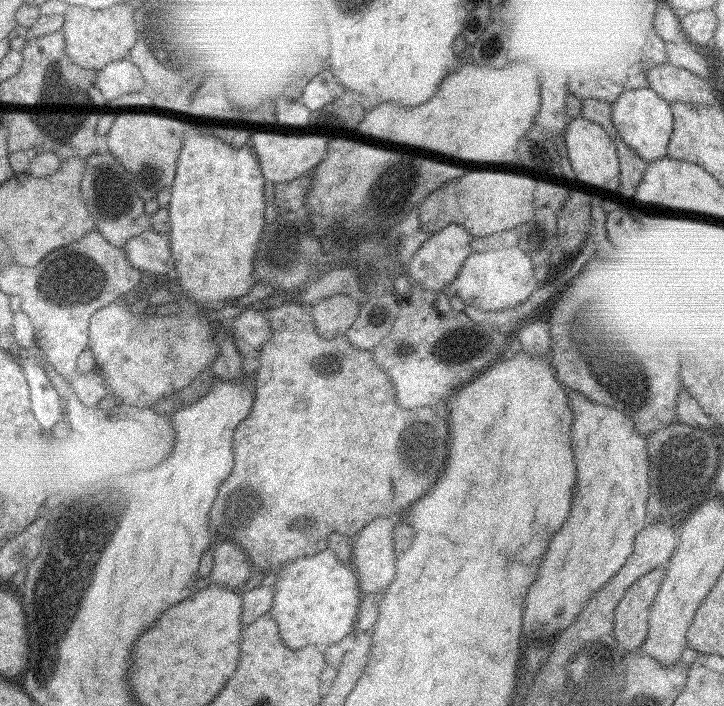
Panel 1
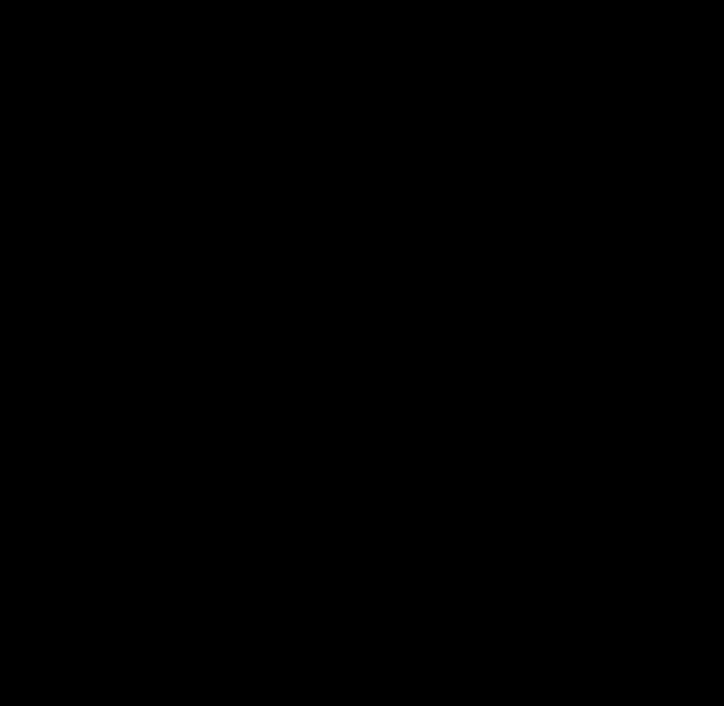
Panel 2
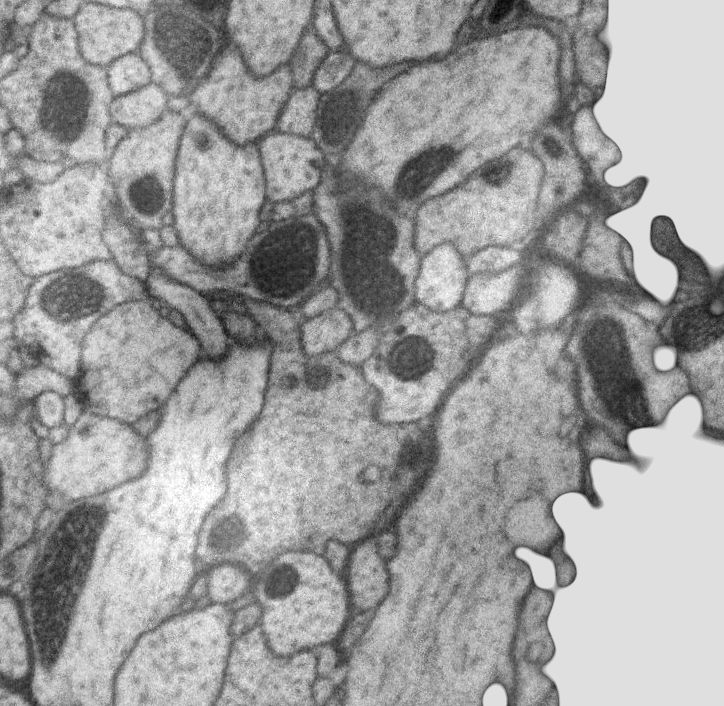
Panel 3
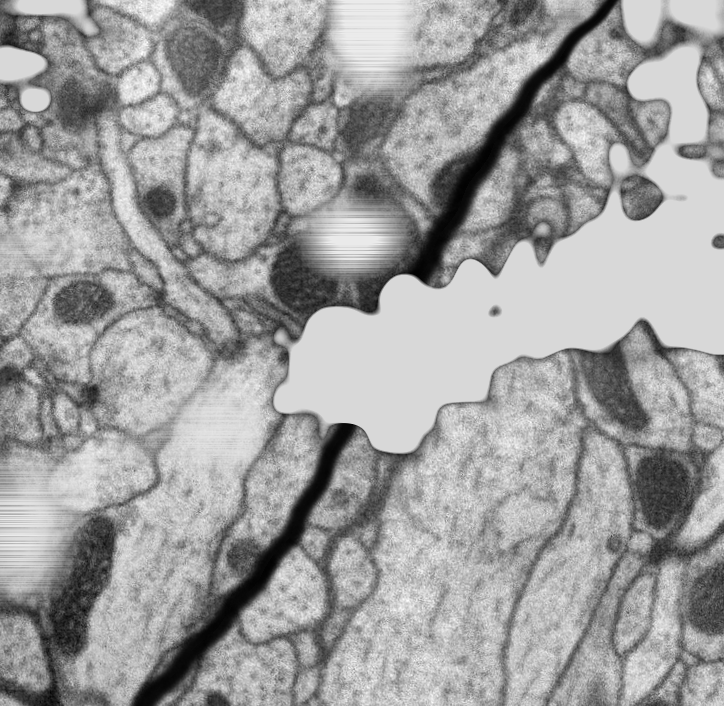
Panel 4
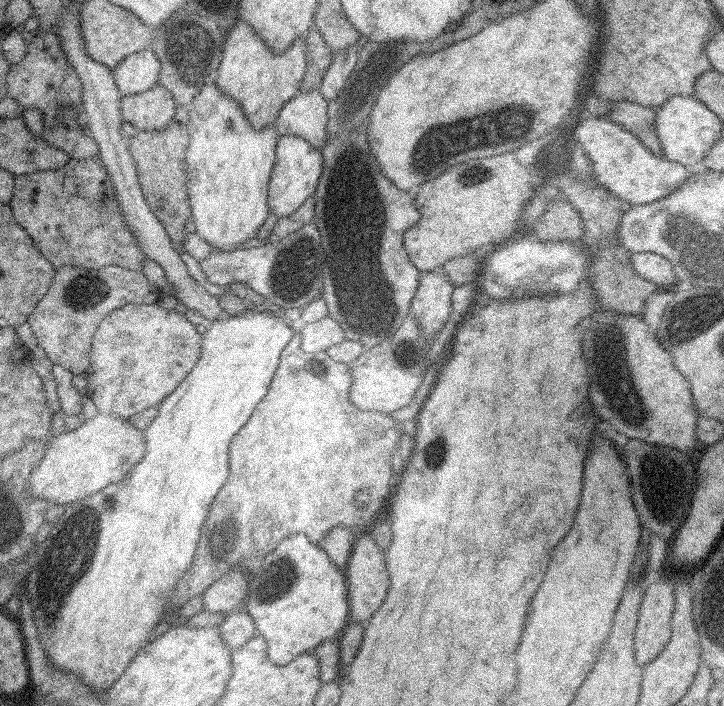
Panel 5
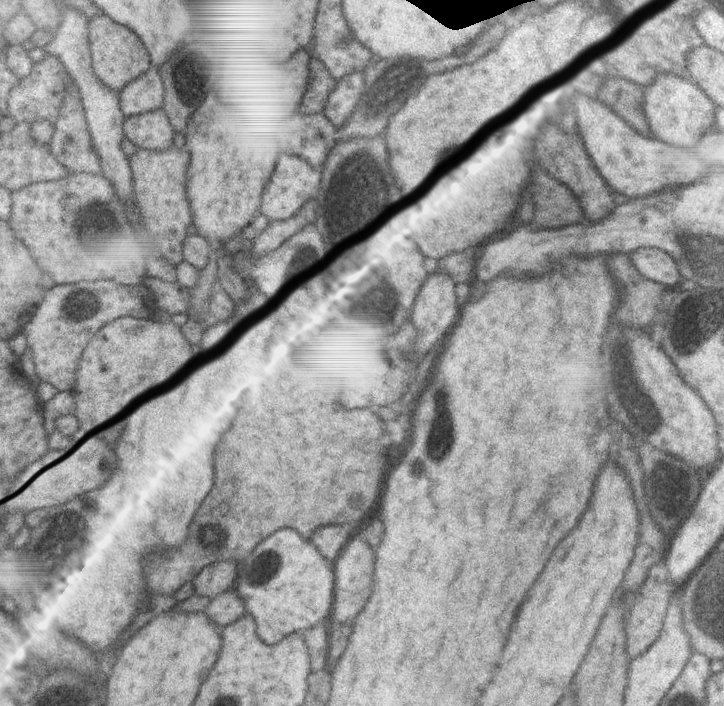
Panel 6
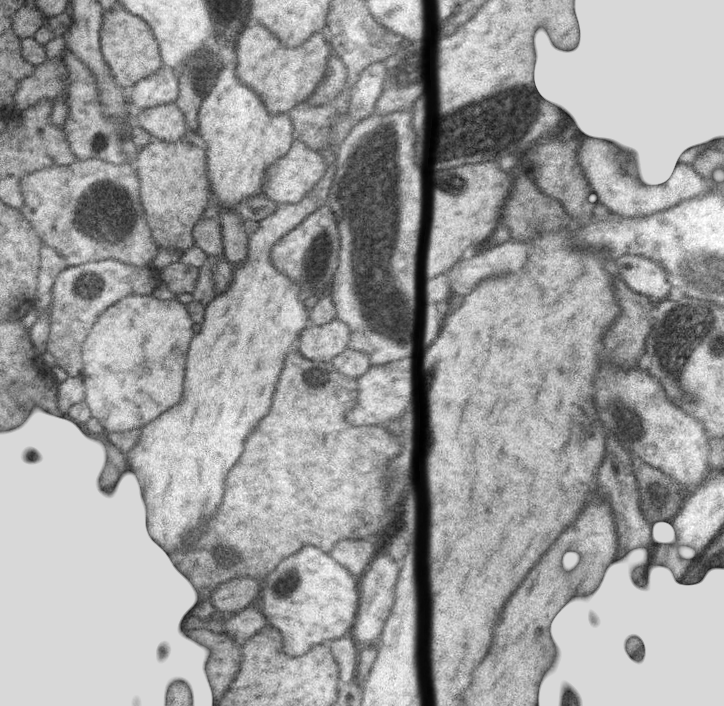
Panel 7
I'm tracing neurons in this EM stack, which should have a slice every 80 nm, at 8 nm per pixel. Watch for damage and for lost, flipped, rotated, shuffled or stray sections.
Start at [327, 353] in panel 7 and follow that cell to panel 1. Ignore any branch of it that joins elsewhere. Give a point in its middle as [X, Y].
[333, 318]

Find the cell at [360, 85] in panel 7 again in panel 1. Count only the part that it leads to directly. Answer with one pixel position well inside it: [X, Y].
[325, 89]

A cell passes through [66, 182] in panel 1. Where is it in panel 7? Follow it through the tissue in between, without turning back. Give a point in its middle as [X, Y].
[89, 212]

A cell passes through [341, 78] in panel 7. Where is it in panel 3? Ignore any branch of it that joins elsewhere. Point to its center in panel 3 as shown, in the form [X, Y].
[312, 51]

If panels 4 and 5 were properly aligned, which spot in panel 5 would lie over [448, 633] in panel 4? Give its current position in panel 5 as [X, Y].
[464, 629]

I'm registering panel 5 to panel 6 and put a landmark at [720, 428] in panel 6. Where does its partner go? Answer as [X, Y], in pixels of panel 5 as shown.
[707, 422]

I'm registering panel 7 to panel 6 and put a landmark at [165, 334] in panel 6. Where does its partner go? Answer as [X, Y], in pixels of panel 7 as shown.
[170, 315]

